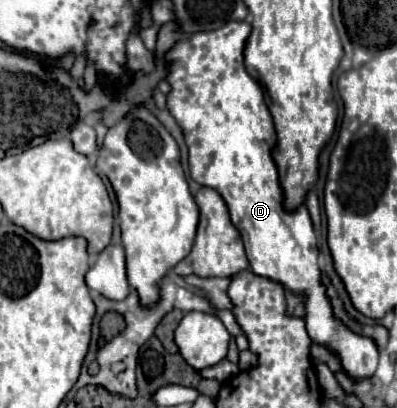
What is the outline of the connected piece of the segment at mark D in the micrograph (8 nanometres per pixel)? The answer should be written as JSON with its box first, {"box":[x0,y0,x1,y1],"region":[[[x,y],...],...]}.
{"box":[163,21,377,379],"region":[[[229,21],[217,31],[179,39],[163,55],[169,67],[165,79],[171,85],[167,109],[183,131],[189,149],[191,179],[217,189],[225,199],[231,221],[243,237],[253,273],[279,281],[293,293],[307,295],[305,323],[309,337],[335,351],[351,377],[365,379],[377,369],[377,345],[369,337],[349,331],[333,317],[331,303],[321,285],[317,235],[307,207],[293,211],[293,215],[281,207],[281,187],[277,187],[277,167],[273,167],[271,157],[275,143],[273,119],[265,107],[261,85],[249,77],[243,65],[243,47],[249,31],[249,21]]]}

